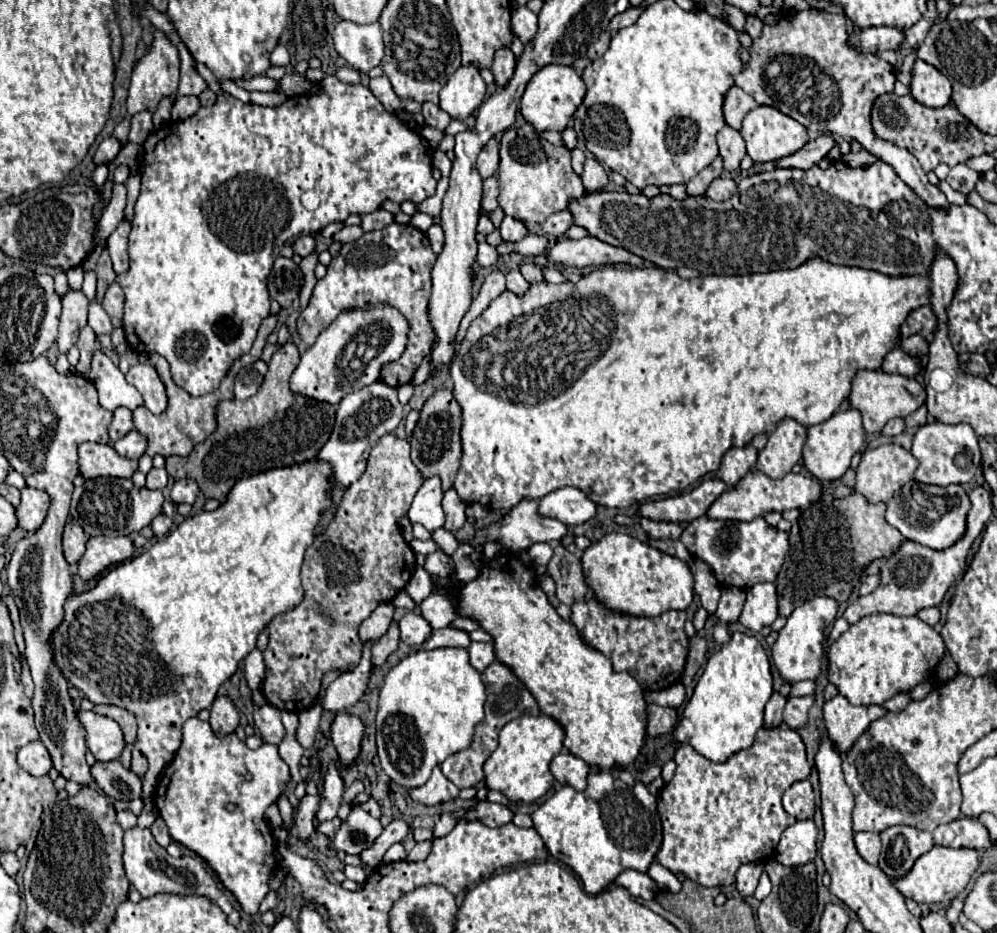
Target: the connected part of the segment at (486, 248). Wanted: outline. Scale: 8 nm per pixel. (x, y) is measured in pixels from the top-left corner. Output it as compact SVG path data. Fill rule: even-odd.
M481 242L479 244L479 252L477 252L477 264L479 266L493 266L497 262L499 254L495 250L495 246L491 246L489 242Z

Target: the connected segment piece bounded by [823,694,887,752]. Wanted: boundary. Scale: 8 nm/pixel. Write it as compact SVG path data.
M841 694L827 700L823 706L827 736L835 742L839 752L847 752L853 742L869 728L869 724L881 716L885 716L885 708L871 706L853 706Z

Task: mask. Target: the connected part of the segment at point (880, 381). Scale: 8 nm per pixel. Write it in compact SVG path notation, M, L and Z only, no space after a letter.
M859 370L853 378L853 388L849 394L849 402L863 414L863 428L867 434L879 434L881 428L891 418L905 418L913 414L925 402L925 390L919 386L913 394L913 380L901 374L889 374L883 370Z

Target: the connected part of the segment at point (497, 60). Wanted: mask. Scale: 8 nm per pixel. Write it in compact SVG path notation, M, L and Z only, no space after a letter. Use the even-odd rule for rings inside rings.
M503 46L503 48L497 48L495 52L495 58L493 58L493 76L495 76L495 82L497 86L505 86L507 80L513 76L515 72L515 54L511 52L509 46Z

